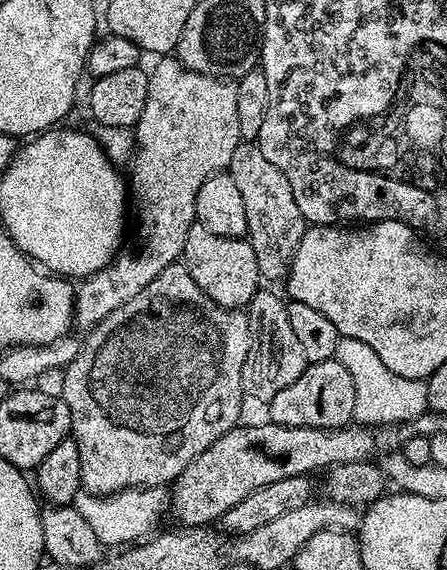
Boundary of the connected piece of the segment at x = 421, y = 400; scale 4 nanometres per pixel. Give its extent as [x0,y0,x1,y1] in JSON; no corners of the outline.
[335,338,428,429]

